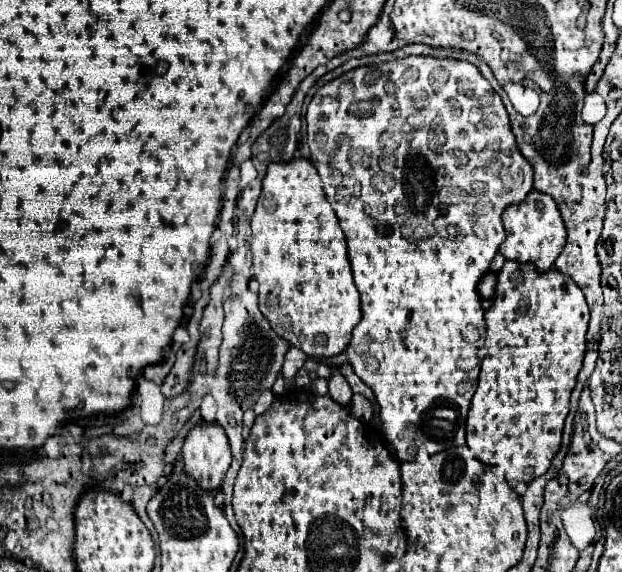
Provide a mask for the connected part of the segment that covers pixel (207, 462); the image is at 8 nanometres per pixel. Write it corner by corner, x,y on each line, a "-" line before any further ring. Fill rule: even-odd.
198,423
194,425
182,447
184,471
190,473
198,485
216,491
230,467
232,455
224,429
218,423

